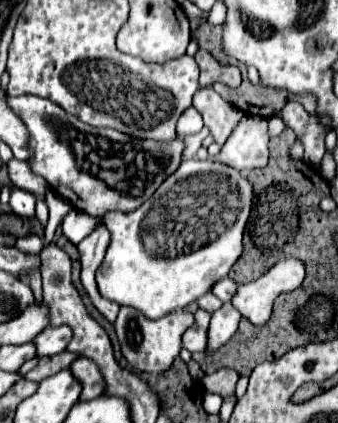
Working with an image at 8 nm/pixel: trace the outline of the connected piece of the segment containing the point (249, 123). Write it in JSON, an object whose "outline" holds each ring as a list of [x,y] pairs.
{"outline":[[[242,117],[242,123],[238,123],[234,135],[230,135],[220,155],[214,159],[238,171],[246,167],[262,169],[270,159],[268,141],[268,121],[264,117]]]}

